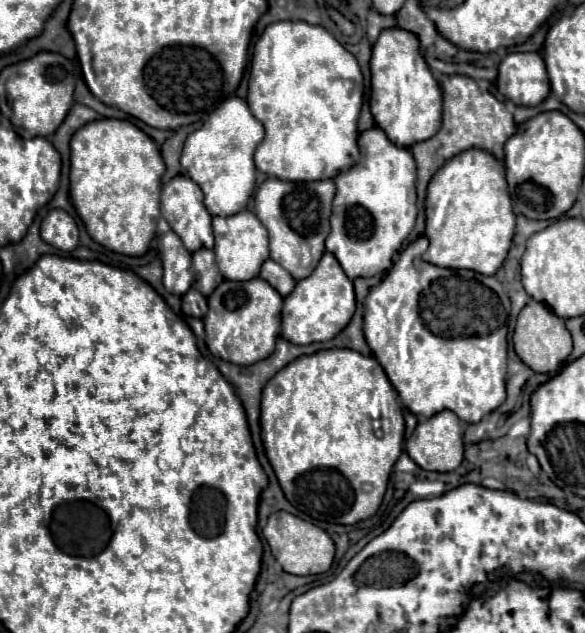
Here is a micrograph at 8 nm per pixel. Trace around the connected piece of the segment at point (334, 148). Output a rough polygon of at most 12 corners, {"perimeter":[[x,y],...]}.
{"perimeter":[[268,24],[248,106],[256,168],[334,178],[358,156],[364,78],[328,30]]}

